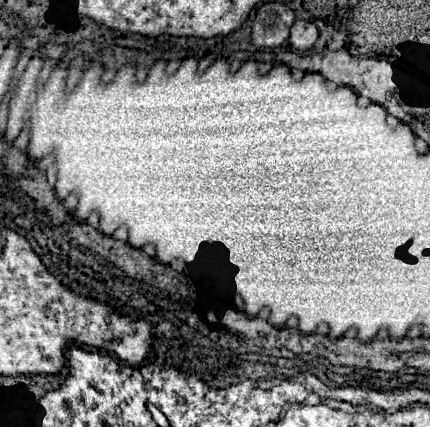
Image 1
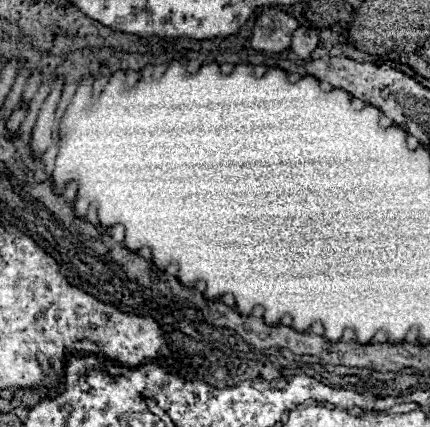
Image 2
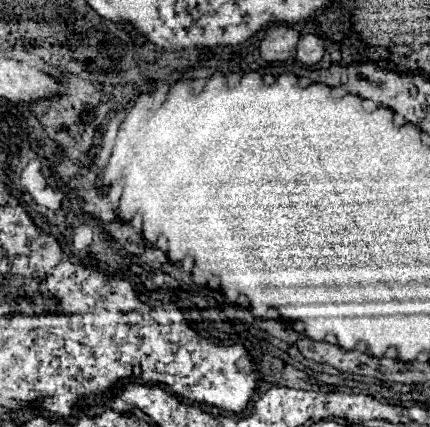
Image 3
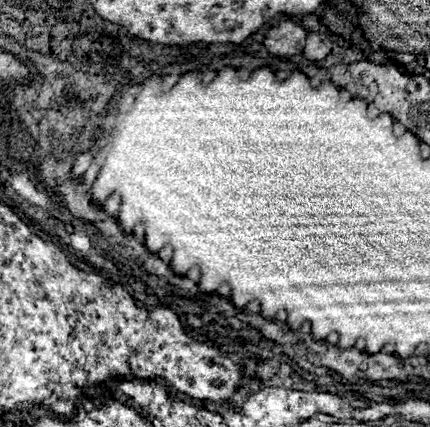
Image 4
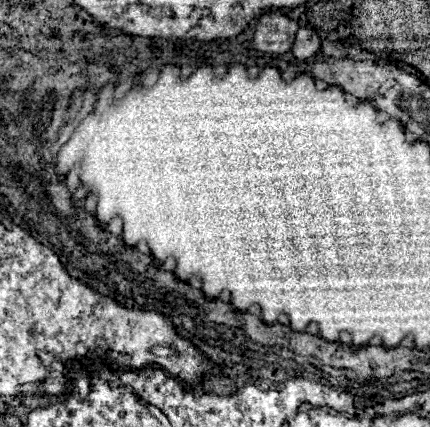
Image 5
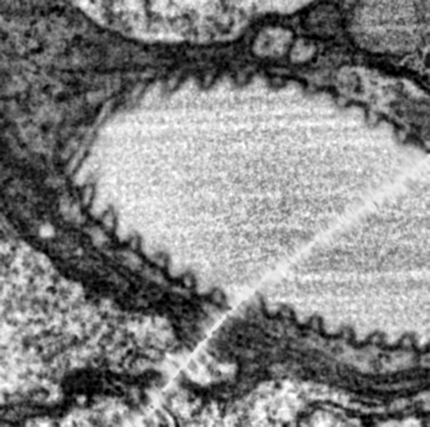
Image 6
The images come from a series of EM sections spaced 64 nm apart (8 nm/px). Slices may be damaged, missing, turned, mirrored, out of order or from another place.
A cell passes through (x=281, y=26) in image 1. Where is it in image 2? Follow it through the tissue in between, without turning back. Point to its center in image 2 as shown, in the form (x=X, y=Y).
(x=272, y=32)

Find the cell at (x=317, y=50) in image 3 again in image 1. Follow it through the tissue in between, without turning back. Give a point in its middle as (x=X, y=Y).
(x=303, y=35)

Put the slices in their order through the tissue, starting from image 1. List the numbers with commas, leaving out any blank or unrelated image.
1, 2, 5, 6, 4, 3

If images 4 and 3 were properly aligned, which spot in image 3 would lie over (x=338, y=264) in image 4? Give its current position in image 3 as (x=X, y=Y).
(x=335, y=268)

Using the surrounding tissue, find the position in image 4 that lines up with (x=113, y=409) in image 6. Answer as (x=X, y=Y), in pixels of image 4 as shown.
(x=117, y=405)

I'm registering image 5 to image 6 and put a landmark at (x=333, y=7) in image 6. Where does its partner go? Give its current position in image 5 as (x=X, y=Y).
(x=339, y=3)

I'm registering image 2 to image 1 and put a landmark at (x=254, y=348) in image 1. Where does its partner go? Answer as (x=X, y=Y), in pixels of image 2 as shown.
(x=253, y=347)

